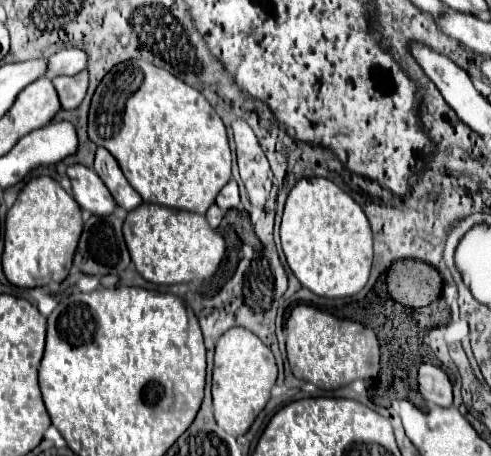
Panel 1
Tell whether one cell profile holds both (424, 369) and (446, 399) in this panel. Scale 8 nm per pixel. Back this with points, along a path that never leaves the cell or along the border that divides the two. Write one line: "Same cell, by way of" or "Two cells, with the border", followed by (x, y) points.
Same cell, by way of (439, 379)

